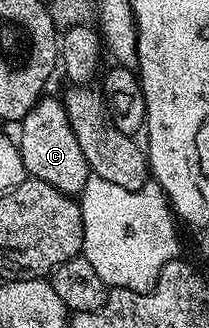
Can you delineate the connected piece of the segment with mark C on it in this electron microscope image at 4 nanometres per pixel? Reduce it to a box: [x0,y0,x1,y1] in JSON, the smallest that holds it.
[18,95,90,195]

